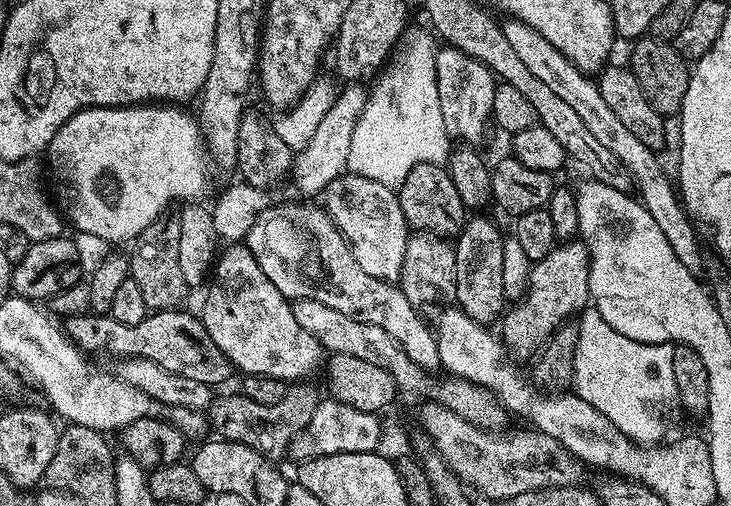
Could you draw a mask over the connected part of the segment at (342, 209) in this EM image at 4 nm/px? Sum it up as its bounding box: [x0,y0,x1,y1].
[322,172,410,281]

